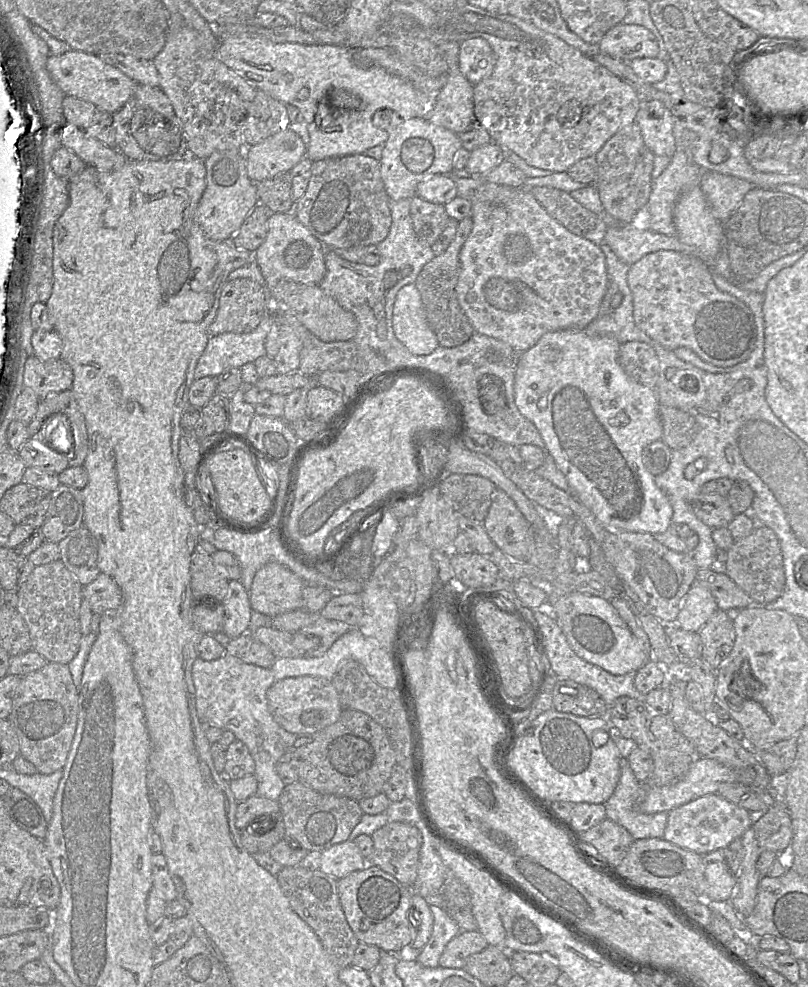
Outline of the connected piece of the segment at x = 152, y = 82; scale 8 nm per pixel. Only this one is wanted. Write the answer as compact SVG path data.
M107 54L99 57L120 70L137 85L159 86L159 76L152 61L120 54Z

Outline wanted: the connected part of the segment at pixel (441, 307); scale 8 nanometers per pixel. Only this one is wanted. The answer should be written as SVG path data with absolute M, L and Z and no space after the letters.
M470 217L458 222L455 238L447 249L435 255L419 272L415 285L421 295L426 320L437 336L439 345L447 348L459 346L475 333L457 298L456 285L460 274L460 250L469 236L473 223Z

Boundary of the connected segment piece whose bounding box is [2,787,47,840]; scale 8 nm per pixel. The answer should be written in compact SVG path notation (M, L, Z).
M10 787L2 797L12 821L22 830L44 840L47 822L38 805L18 788Z

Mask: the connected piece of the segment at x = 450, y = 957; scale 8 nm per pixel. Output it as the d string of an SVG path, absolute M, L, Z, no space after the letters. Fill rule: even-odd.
M465 931L454 937L445 947L439 959L439 966L445 968L464 968L469 956L483 951L488 946L479 931Z

